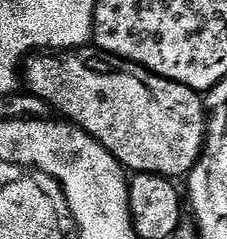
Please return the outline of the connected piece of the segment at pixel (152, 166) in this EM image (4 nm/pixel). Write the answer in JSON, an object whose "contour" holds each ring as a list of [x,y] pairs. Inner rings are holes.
{"contour":[[[83,47],[77,51],[62,51],[57,55],[34,55],[25,62],[24,65],[24,85],[33,96],[39,97],[40,100],[46,102],[51,110],[63,113],[67,122],[73,123],[78,128],[84,130],[89,137],[95,137],[103,147],[116,158],[120,164],[127,170],[134,173],[155,173],[161,177],[169,177],[171,179],[185,178],[190,170],[199,164],[200,158],[203,156],[204,148],[202,144],[207,144],[208,133],[206,137],[206,113],[202,110],[202,101],[197,92],[188,88],[186,85],[181,85],[175,81],[169,81],[163,77],[158,77],[142,65],[137,65],[131,61],[126,61],[123,57],[113,57],[111,53],[104,53],[94,47]]]}

